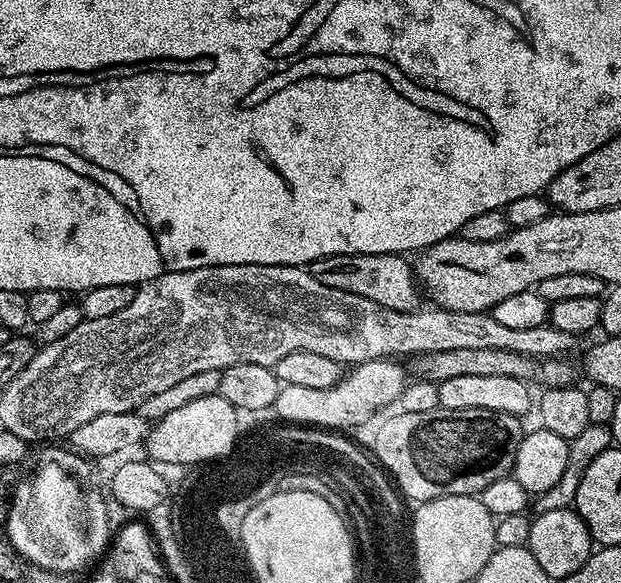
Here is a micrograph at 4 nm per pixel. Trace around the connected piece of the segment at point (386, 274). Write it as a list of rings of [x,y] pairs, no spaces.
[[[396,252],[328,256],[308,265],[307,271],[316,280],[323,282],[323,286],[347,290],[351,294],[359,294],[359,298],[371,298],[371,302],[379,302],[379,306],[387,306],[387,310],[412,312],[422,303],[423,292],[417,283],[414,265],[405,260],[408,259]]]

